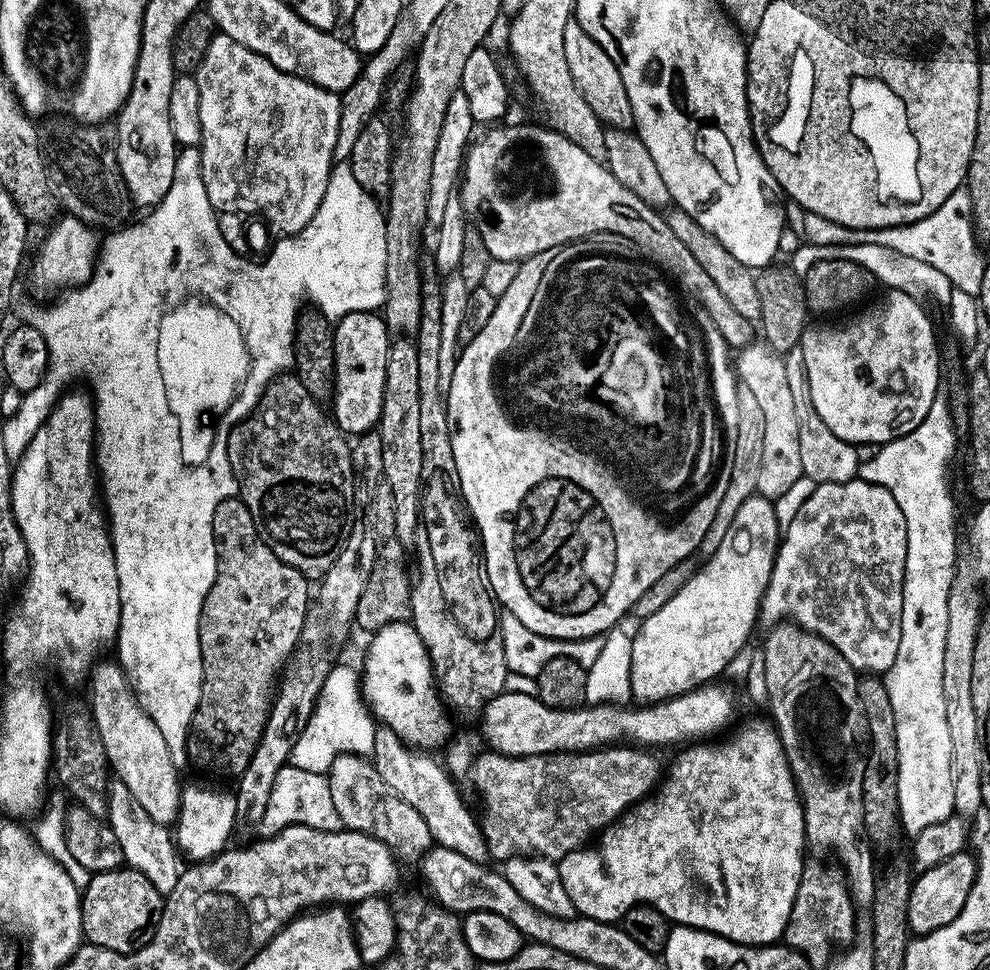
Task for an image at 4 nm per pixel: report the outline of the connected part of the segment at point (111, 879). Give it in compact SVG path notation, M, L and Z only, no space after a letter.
M121 866L93 872L80 898L84 940L106 950L134 952L145 948L162 918L164 897L138 870Z

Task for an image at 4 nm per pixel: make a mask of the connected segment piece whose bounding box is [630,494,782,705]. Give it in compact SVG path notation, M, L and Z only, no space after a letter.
M757 494L742 502L738 514L734 514L734 522L730 524L726 538L722 538L722 546L718 546L718 550L703 561L704 565L697 572L695 569L689 575L686 586L682 586L682 590L678 590L678 594L662 606L662 610L654 610L654 614L639 625L640 633L635 633L630 658L633 701L641 705L657 704L659 700L669 700L695 688L703 688L727 673L728 663L734 654L738 654L738 650L753 639L752 627L758 624L760 603L772 577L781 539L782 525L776 517L773 501Z

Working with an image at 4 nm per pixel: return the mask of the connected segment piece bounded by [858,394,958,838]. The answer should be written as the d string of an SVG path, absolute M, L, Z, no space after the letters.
M937 394L926 418L910 434L899 436L896 440L883 445L877 456L863 461L858 473L859 479L882 486L894 494L894 502L902 506L902 518L906 518L906 574L902 590L902 638L898 642L898 658L894 658L894 666L883 677L886 690L890 694L890 706L894 706L894 722L896 723L896 741L898 742L898 810L900 811L900 827L909 837L915 838L926 826L934 826L934 822L946 822L946 818L954 815L954 782L950 782L950 729L946 723L946 694L942 694L942 661L946 650L946 621L950 611L950 586L954 582L956 562L958 559L958 544L956 548L956 504L952 501L952 488L948 485L948 467L952 464L952 455L956 452L956 427L953 405L948 405L944 394Z

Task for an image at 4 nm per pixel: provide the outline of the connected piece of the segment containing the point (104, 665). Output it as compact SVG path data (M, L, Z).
M104 658L93 667L92 700L90 711L92 721L96 723L98 734L105 747L107 767L114 773L115 779L122 781L126 790L138 798L146 814L154 822L165 826L175 825L179 814L182 781L181 773L170 758L170 749L166 747L166 738L154 726L154 718L142 710L138 698L132 692L132 684L127 674L115 659Z

